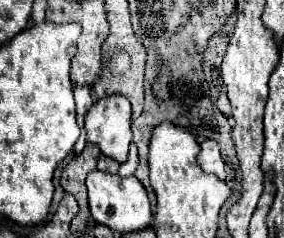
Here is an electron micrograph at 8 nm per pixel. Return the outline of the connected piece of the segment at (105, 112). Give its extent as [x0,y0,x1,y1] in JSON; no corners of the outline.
[85,94,131,162]

